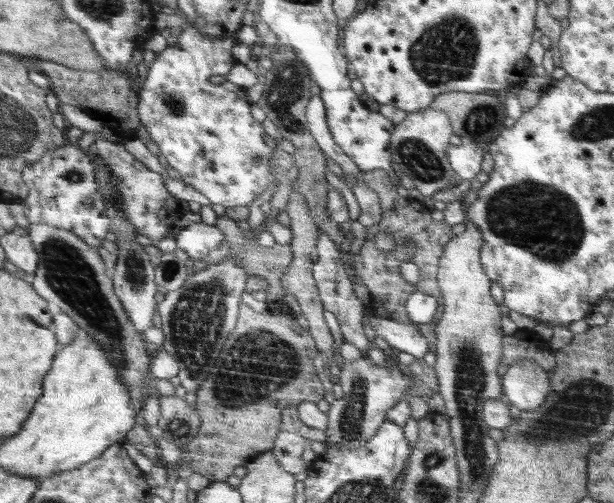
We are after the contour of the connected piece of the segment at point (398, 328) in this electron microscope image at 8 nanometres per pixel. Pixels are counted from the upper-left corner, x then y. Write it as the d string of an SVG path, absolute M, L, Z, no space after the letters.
M368 310L368 313L373 314L373 318L370 321L366 320L366 323L370 323L376 335L383 337L390 347L412 354L418 359L429 352L424 335L418 331L414 323L404 325L402 322L375 315L371 310Z

